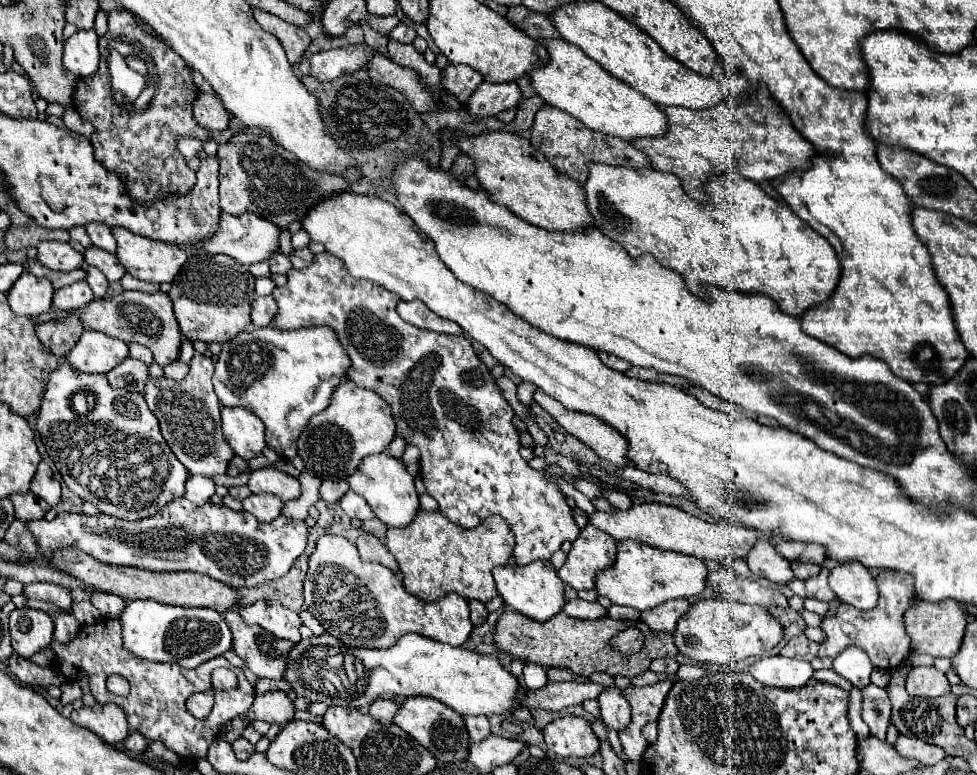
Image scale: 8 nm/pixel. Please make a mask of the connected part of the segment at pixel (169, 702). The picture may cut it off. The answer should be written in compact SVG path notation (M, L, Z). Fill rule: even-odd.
M106 618L98 620L94 624L86 624L80 628L78 636L62 646L58 642L52 642L52 650L56 654L60 670L68 678L80 678L86 676L90 678L90 688L96 698L96 702L114 702L118 704L128 718L128 726L132 732L140 732L148 740L158 740L162 742L168 750L176 752L180 758L206 758L206 752L210 744L220 736L220 728L236 718L248 714L252 702L254 702L254 688L246 680L244 672L236 666L232 666L224 656L212 658L204 662L202 666L194 670L186 670L178 664L168 664L168 662L150 662L150 660L140 660L134 654L130 654L124 644L122 644L122 624L116 618ZM216 668L230 668L238 676L238 686L234 690L216 690L216 700L214 708L208 718L198 720L186 710L186 700L196 694L212 688L210 674ZM108 674L120 674L130 682L130 694L128 696L116 696L106 688L106 678Z

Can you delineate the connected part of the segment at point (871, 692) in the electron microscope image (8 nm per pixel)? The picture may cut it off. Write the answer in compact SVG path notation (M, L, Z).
M874 684L862 688L862 718L870 726L872 736L878 740L886 740L886 730L890 724L890 700L884 688L878 688Z

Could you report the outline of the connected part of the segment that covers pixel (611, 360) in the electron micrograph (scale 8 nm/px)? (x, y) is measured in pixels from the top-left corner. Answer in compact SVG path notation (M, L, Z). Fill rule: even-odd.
M598 352L598 356L600 356L600 360L608 366L608 368L612 368L612 370L620 370L620 372L626 372L628 368L630 368L630 362L624 362L622 358L618 358L618 356L614 356L614 354L606 354L606 352Z

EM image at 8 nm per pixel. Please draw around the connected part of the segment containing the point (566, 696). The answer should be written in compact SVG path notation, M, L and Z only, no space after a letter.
M560 682L546 684L539 690L528 690L522 694L522 707L528 709L564 710L572 704L582 704L584 700L598 700L606 686L594 682Z

